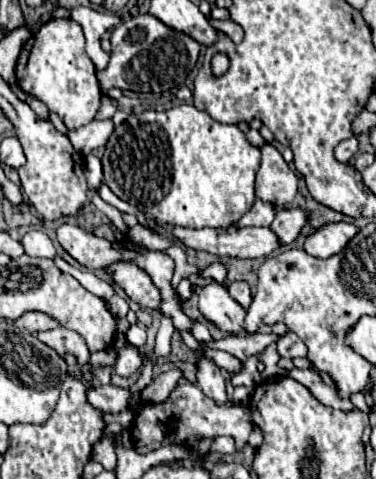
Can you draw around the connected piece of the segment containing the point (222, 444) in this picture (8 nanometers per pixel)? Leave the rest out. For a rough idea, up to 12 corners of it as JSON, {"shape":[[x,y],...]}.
{"shape":[[221,436],[211,444],[217,454],[233,454],[235,442]]}

